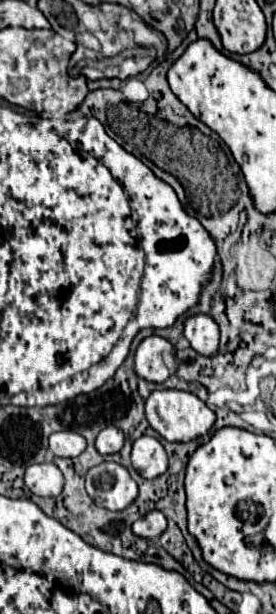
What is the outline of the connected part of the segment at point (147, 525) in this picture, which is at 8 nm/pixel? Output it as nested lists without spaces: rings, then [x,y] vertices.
[[[152,510],[144,518],[136,520],[132,530],[134,530],[136,536],[142,536],[142,538],[148,538],[148,540],[156,540],[166,530],[166,516],[160,510]]]

